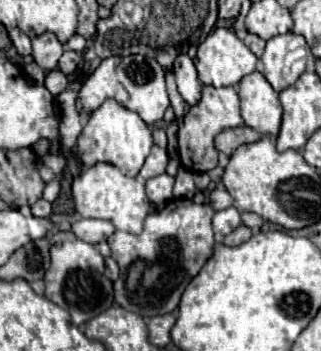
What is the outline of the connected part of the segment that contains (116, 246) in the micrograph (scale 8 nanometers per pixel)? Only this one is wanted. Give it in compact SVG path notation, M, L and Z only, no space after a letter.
M174 198L162 210L146 216L142 234L132 236L116 230L108 240L112 258L120 266L120 278L114 282L116 304L142 318L172 314L180 306L186 286L196 278L214 252L216 240L212 216L214 210L210 204L194 204L186 198Z

